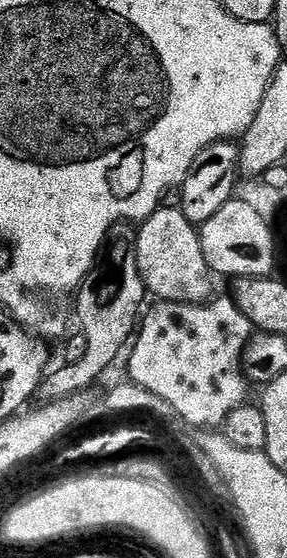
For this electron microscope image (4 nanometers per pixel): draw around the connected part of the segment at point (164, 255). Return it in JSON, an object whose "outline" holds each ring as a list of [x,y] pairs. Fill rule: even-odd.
{"outline":[[[159,207],[142,221],[137,236],[138,271],[154,299],[171,303],[201,303],[212,297],[213,276],[205,262],[198,229],[185,217],[182,209]]]}

